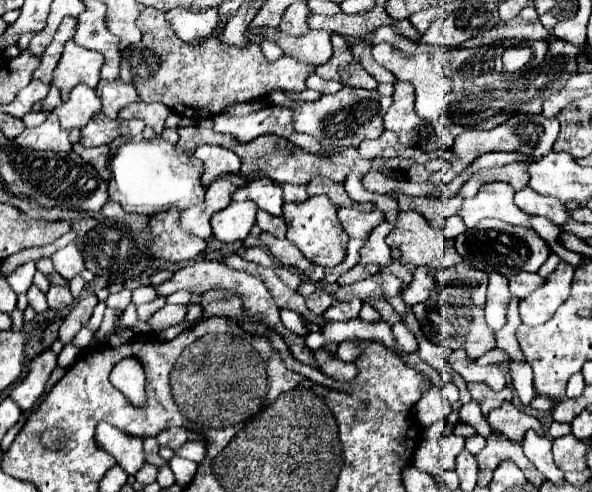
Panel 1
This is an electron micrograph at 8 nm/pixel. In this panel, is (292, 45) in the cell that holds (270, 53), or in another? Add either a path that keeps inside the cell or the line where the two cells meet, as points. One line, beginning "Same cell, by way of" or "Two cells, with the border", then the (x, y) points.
Two cells, with the border (263, 38), (275, 42), (280, 48), (282, 48), (282, 50), (284, 51), (284, 55)

